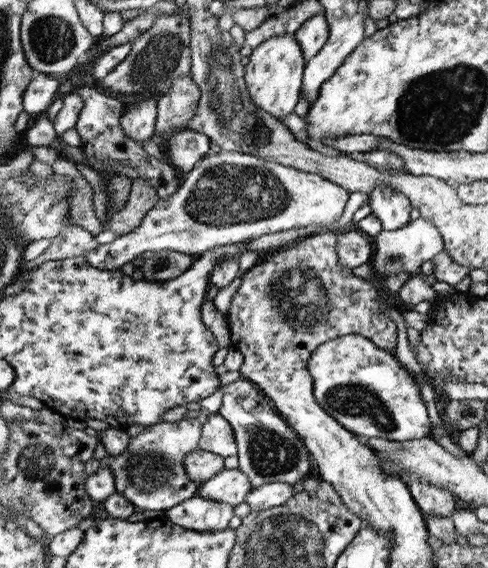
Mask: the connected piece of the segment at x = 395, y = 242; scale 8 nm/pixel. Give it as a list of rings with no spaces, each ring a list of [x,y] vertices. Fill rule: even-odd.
[[[422,217],[408,223],[408,226],[402,227],[398,231],[382,231],[372,239],[373,252],[368,262],[371,263],[373,272],[376,276],[382,277],[386,275],[386,278],[392,274],[401,273],[401,271],[407,271],[407,273],[418,273],[420,265],[424,261],[430,261],[434,255],[438,255],[441,251],[446,252],[446,244],[444,244],[443,233],[440,233],[440,229],[436,228],[436,224],[432,224],[432,220],[426,220]]]

